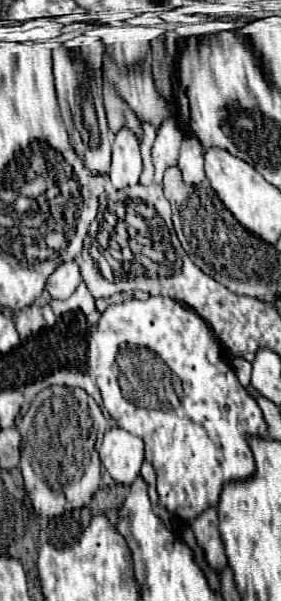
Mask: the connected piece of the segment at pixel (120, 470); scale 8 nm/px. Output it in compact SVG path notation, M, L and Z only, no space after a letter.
M111 427L103 437L99 455L101 455L103 467L115 479L115 483L131 485L139 477L141 463L145 459L143 449L145 449L145 443L141 437L121 427Z

